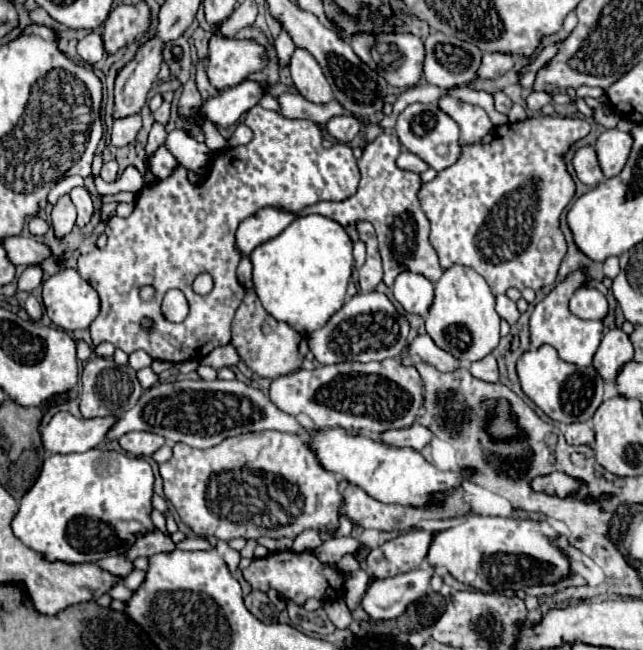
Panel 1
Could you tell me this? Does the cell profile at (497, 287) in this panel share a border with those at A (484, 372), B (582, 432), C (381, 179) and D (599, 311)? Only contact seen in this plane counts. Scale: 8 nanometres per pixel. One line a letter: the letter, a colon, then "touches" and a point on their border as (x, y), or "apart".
A: apart
B: apart
C: touches (429, 228)
D: apart

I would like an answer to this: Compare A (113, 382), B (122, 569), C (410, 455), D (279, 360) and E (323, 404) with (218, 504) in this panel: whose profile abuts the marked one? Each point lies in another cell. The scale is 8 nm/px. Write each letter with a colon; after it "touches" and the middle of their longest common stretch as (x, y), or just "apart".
A: apart
B: apart
C: touches (320, 461)
D: apart
E: apart

